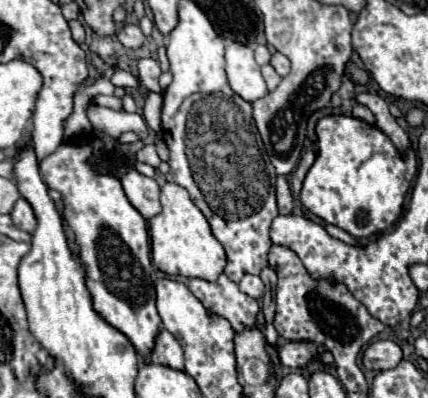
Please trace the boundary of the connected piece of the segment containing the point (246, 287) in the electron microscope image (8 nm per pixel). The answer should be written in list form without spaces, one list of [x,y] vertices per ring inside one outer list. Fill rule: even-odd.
[[[244,275],[240,279],[238,287],[240,287],[242,293],[246,293],[246,295],[250,295],[254,299],[260,299],[262,293],[264,293],[264,283],[262,283],[262,279],[258,275]]]

